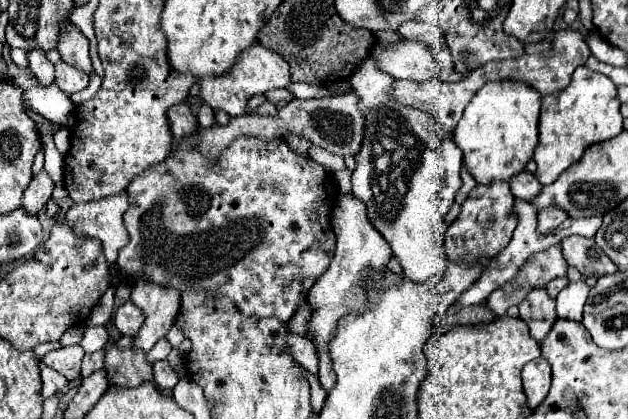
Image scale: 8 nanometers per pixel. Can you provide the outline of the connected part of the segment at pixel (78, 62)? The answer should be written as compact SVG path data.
M68 25L68 29L62 29L58 35L58 53L62 55L62 59L70 65L74 65L76 69L86 71L88 75L94 71L92 69L92 61L88 55L88 39L84 37L84 33L76 27L76 25Z

